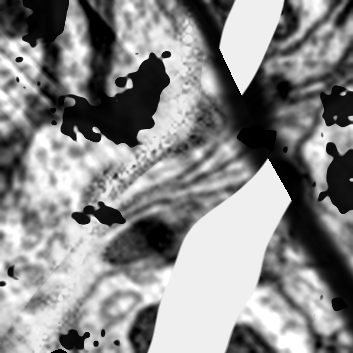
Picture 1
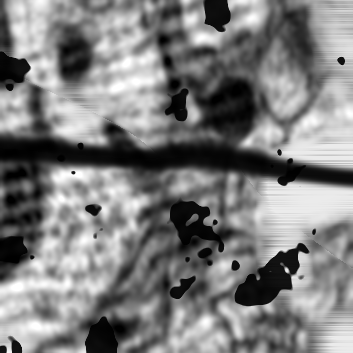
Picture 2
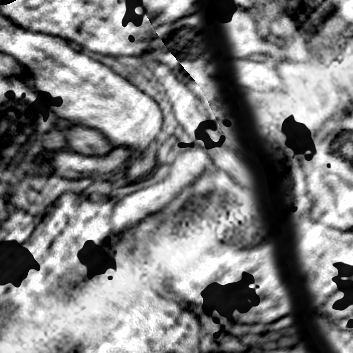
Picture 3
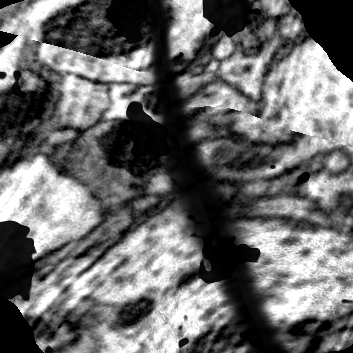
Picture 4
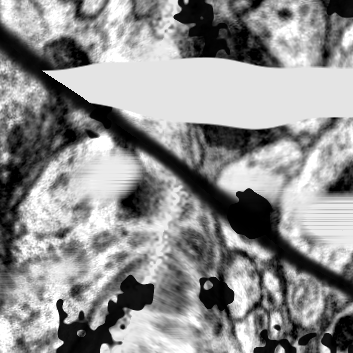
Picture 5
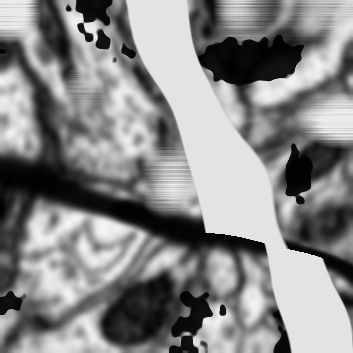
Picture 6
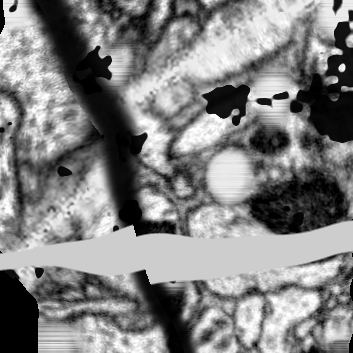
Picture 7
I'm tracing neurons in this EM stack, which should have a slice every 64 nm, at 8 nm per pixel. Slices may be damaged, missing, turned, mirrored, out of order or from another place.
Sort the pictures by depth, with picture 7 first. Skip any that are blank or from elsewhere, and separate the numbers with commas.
7, 3, 6, 1, 5, 2, 4

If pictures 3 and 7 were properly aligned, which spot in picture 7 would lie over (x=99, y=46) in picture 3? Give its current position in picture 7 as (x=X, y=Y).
(x=306, y=52)

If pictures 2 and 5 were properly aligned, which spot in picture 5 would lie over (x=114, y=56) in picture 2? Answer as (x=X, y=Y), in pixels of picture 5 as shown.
(x=108, y=56)

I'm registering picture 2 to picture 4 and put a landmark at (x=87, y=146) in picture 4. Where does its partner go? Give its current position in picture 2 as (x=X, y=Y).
(x=248, y=68)

